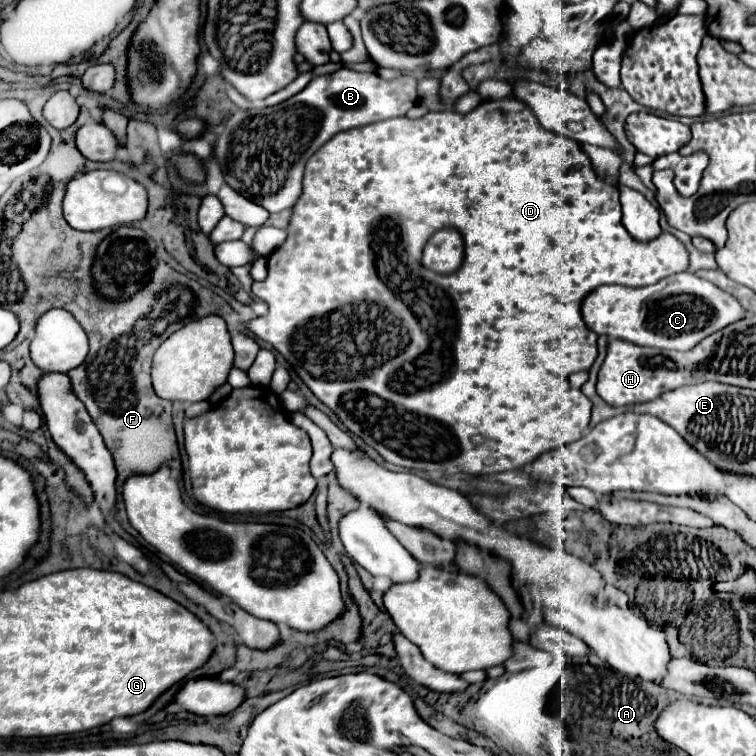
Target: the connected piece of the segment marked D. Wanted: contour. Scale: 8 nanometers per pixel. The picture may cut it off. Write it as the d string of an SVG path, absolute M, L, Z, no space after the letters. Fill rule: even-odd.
M507 96L501 100L485 100L469 114L427 112L417 120L403 116L375 122L371 126L339 132L323 144L305 166L303 192L293 206L287 240L267 258L269 276L263 282L253 282L253 294L269 304L269 314L265 318L251 320L249 330L261 340L273 344L273 348L283 354L311 392L325 406L329 406L355 436L375 448L383 460L409 470L439 470L445 474L463 472L473 476L495 474L525 466L549 450L579 440L581 432L589 424L591 402L581 390L569 388L567 380L573 372L589 370L597 356L597 334L591 332L581 320L581 300L601 284L621 284L633 288L649 286L665 276L687 270L687 264L687 250L671 234L663 232L651 242L633 240L621 224L619 190L603 182L591 170L591 160L583 152L581 144L545 130L525 102L515 96ZM441 228L455 228L465 242L463 266L453 274L437 274L421 264L423 246L429 236ZM383 306L391 314L383 314ZM473 434L485 434L487 444L475 446L469 440Z

